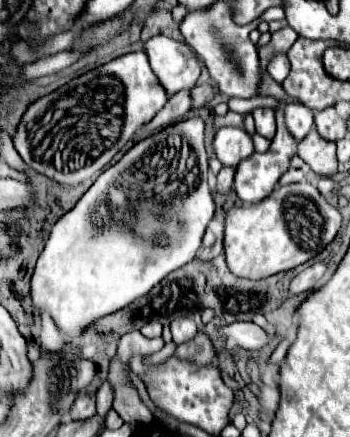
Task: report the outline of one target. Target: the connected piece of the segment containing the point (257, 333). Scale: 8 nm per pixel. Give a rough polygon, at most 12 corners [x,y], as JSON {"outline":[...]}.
{"outline":[[233,322],[219,334],[233,344],[259,350],[271,332],[253,322]]}

